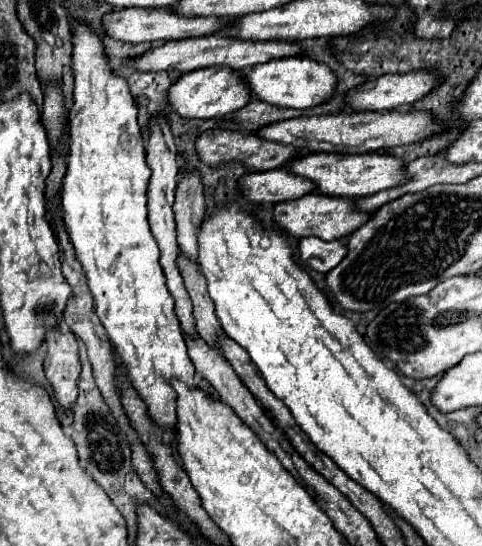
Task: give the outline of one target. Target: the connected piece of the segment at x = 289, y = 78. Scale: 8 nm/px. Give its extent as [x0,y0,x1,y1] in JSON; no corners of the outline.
[241,56,337,110]

